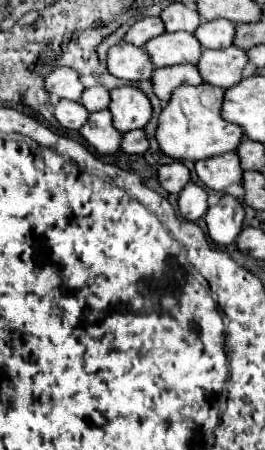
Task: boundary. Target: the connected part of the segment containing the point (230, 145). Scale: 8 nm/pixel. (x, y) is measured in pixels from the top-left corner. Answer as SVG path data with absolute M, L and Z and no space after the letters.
M200 84L200 86L180 86L176 92L172 92L172 100L164 106L156 138L160 142L160 150L176 160L204 160L218 154L232 152L240 146L244 132L238 124L232 124L222 118L222 104L224 104L224 88L212 86L212 84Z

